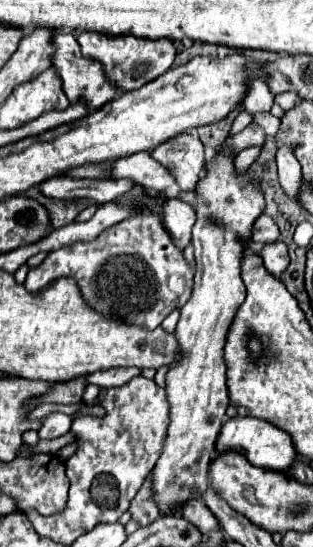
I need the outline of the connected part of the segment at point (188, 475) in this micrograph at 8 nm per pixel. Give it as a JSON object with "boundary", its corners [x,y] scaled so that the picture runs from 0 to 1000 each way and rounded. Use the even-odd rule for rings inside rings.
{"boundary":[[[716,271],[677,293],[665,293],[665,307],[652,325],[639,329],[626,351],[639,355],[639,369],[626,377],[633,402],[613,417],[613,446],[626,468],[626,501],[607,548],[575,567],[575,585],[556,603],[569,625],[569,658],[543,665],[530,684],[530,728],[543,739],[543,775],[518,808],[518,826],[498,852],[479,859],[486,874],[486,914],[505,921],[518,943],[562,940],[594,918],[645,910],[665,892],[665,848],[690,826],[690,801],[722,768],[722,746],[735,739],[728,706],[722,706],[722,662],[716,662],[716,622],[728,596],[767,563],[773,548],[786,545],[786,523],[767,505],[767,472],[773,472],[773,446],[760,431],[799,439],[799,417],[812,402],[843,388],[843,362],[792,336],[780,318],[748,314],[741,282]]]}

